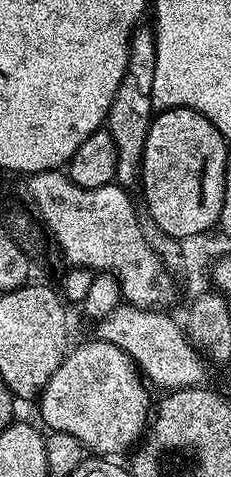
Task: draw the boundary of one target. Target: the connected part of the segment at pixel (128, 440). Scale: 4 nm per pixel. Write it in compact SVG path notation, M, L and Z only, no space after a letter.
M90 340L72 347L45 383L37 398L39 414L50 431L71 434L90 453L116 456L130 451L142 439L153 401L137 365L125 351L106 340Z

